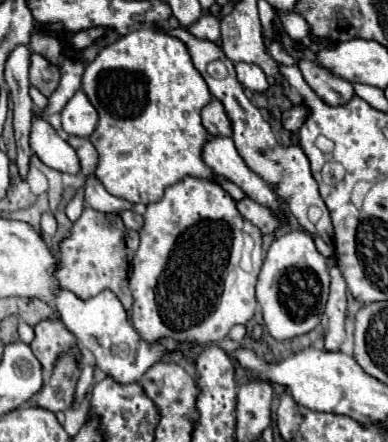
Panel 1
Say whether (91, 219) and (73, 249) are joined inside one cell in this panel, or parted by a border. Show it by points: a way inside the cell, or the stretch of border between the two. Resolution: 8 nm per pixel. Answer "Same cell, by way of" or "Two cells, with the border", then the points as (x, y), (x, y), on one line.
Same cell, by way of (83, 238)

